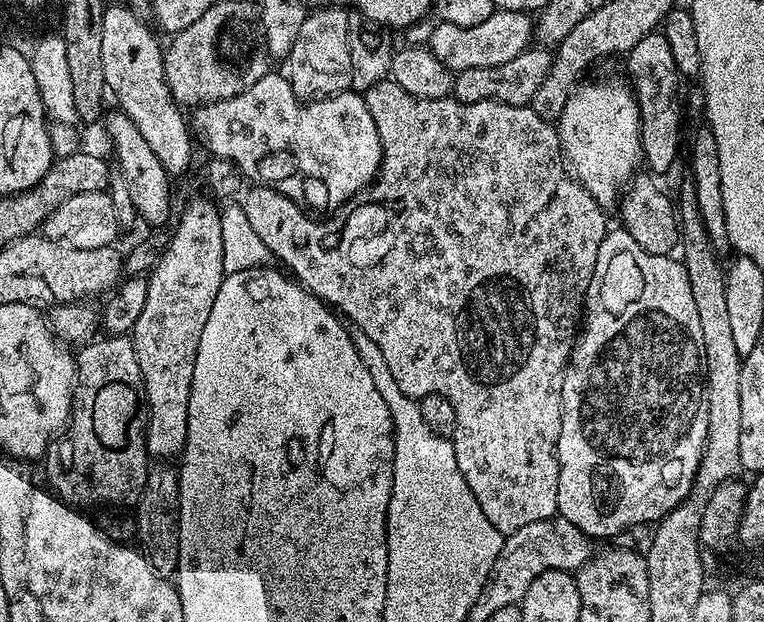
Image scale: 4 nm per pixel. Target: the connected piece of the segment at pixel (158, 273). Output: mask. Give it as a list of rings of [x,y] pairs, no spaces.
[[[204,196],[194,197],[185,206],[176,229],[171,229],[167,248],[147,273],[146,302],[130,333],[144,379],[142,396],[148,412],[145,449],[154,458],[179,455],[188,439],[189,398],[198,342],[226,275],[221,209],[215,199]]]

